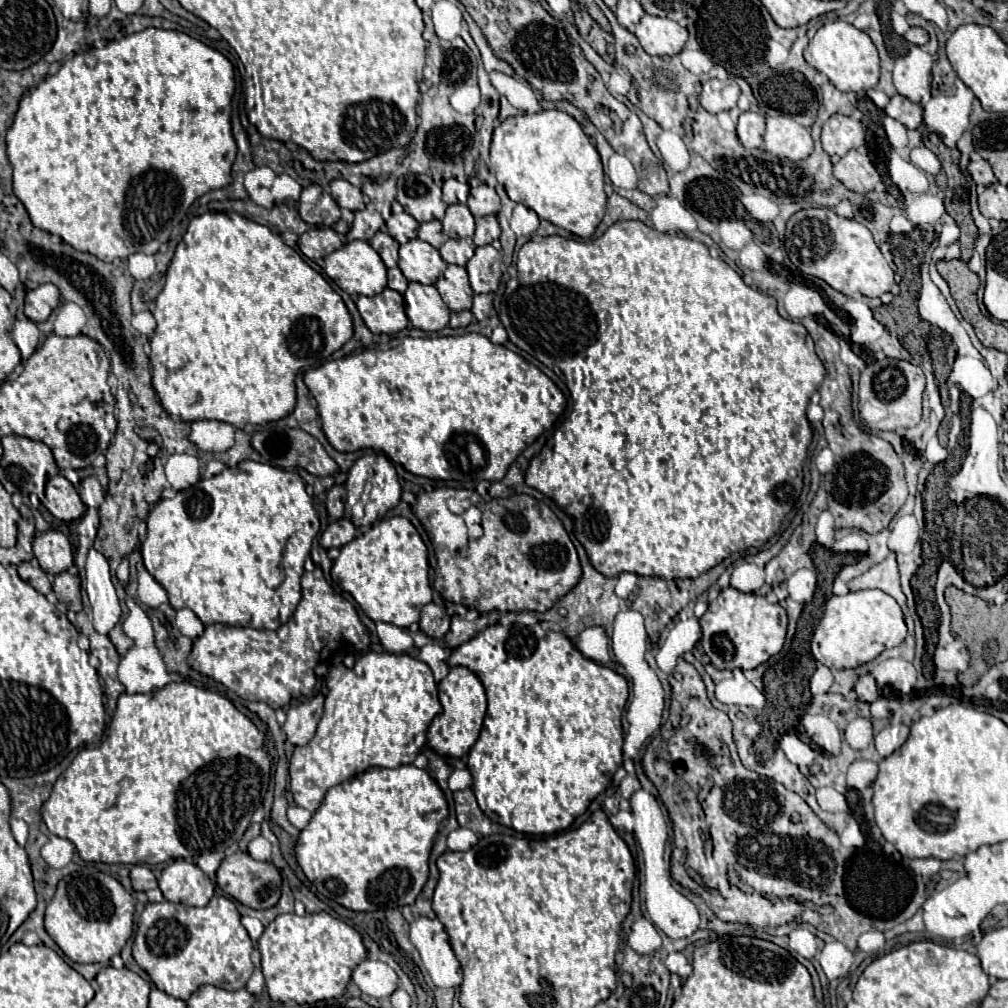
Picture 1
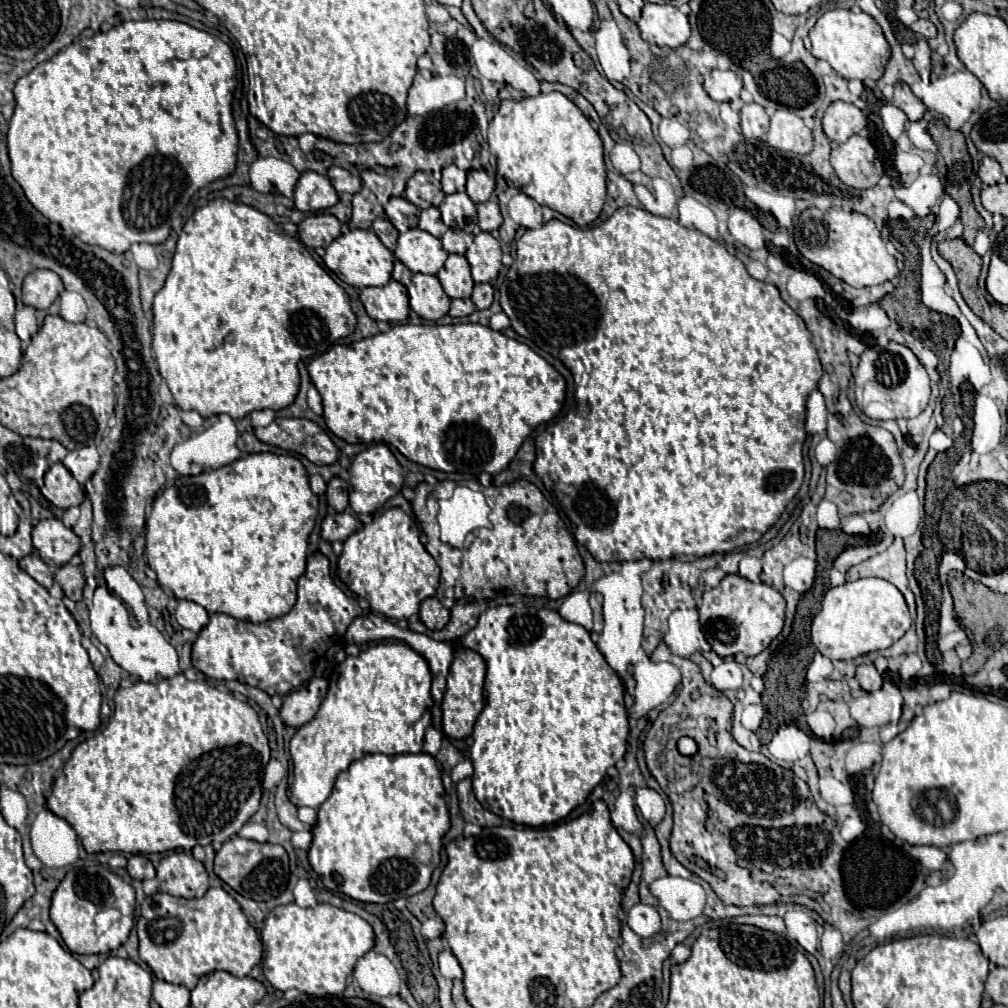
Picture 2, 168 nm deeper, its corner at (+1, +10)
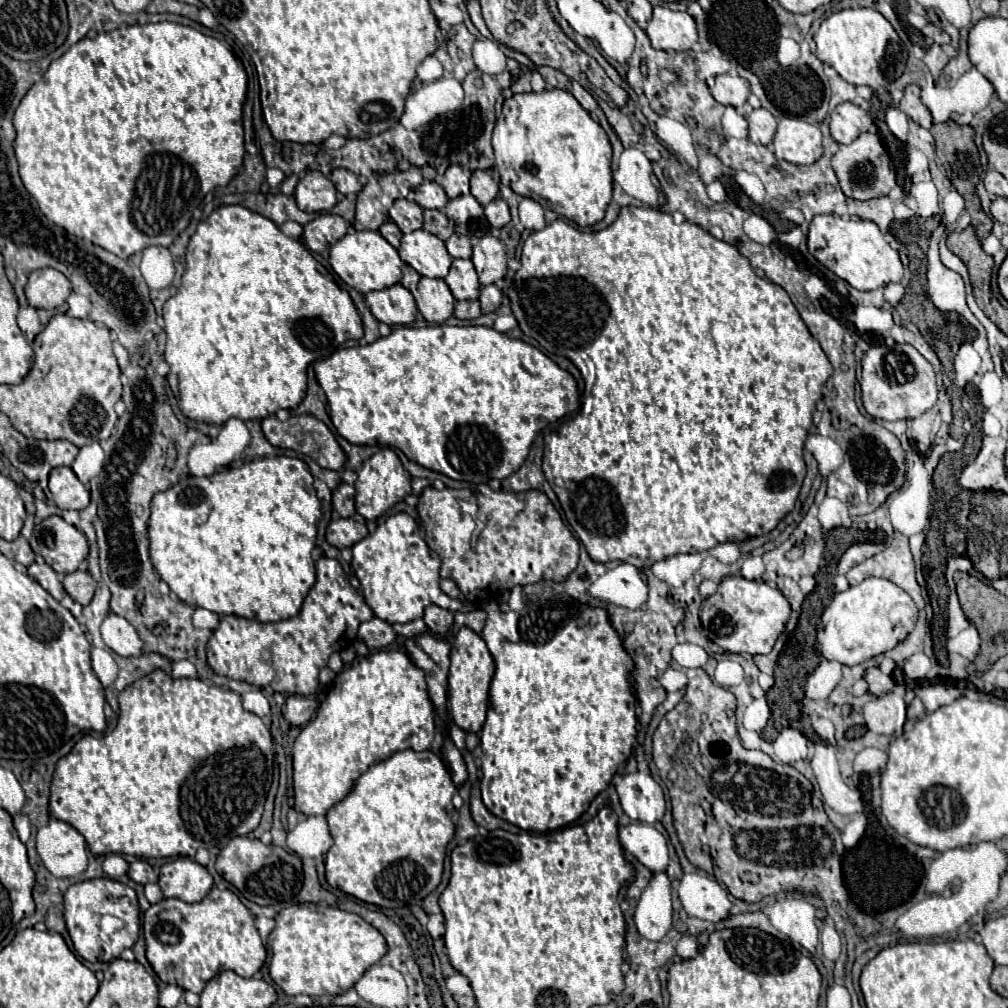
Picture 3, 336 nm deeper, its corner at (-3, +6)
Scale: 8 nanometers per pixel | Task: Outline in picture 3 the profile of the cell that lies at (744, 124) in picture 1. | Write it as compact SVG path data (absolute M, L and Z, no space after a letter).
M758 108L748 116L748 130L750 130L748 138L752 142L770 144L774 132L776 132L776 118L768 110Z

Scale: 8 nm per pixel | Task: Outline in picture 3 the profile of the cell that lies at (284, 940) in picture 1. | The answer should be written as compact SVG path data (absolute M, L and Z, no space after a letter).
M292 904L276 914L276 928L268 936L272 950L270 978L286 994L344 994L388 950L386 940L358 914L320 904Z

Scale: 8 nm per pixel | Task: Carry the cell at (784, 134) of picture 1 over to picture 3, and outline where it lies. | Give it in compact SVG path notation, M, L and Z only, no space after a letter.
M784 116L774 134L774 154L792 164L812 164L822 156L820 128L794 116Z

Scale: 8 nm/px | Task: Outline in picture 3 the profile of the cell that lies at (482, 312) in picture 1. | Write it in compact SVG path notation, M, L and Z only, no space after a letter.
M482 286L480 290L480 306L482 312L494 312L502 302L502 292L496 286Z

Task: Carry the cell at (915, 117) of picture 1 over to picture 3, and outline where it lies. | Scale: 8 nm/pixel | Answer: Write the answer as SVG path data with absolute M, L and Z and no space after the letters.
M908 84L904 96L900 100L900 110L906 112L916 124L922 128L932 128L932 114L920 100L920 88L916 84Z

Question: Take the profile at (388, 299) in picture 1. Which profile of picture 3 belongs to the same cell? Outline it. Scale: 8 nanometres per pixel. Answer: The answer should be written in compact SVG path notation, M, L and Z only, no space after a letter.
M396 284L386 290L368 292L364 296L366 306L374 314L376 320L388 324L388 326L404 326L416 320L416 302L408 288L402 284Z

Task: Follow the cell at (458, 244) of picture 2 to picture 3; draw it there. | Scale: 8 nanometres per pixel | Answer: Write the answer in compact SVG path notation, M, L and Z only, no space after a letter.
M452 234L446 240L446 248L448 248L448 254L452 258L470 258L472 256L472 244L470 244L470 238L468 236Z

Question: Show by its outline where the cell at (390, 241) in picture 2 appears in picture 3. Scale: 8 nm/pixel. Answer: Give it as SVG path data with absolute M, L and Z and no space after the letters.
M386 222L386 224L382 224L382 226L380 226L380 234L382 234L394 248L400 246L402 232L400 232L400 228L398 228L394 222Z

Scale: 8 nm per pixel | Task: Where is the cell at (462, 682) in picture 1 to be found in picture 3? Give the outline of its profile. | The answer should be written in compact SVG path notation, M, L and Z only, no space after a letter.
M462 628L452 644L450 652L450 674L448 674L448 692L450 692L450 716L452 722L464 732L476 734L482 730L488 710L488 688L494 674L494 660L488 652L484 640L474 634L470 628Z

